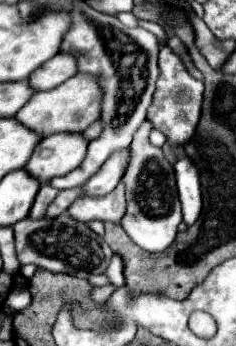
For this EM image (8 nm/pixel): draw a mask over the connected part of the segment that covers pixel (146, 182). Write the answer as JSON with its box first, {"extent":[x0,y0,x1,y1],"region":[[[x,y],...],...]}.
{"extent":[119,120,181,252],"region":[[[145,120],[133,136],[133,142],[131,142],[133,162],[129,162],[129,170],[125,172],[125,178],[123,178],[127,210],[119,224],[129,234],[129,238],[143,250],[163,252],[175,240],[177,226],[181,222],[181,204],[177,198],[173,166],[165,158],[163,150],[149,142],[151,128],[153,128],[153,124],[149,120]]]}

